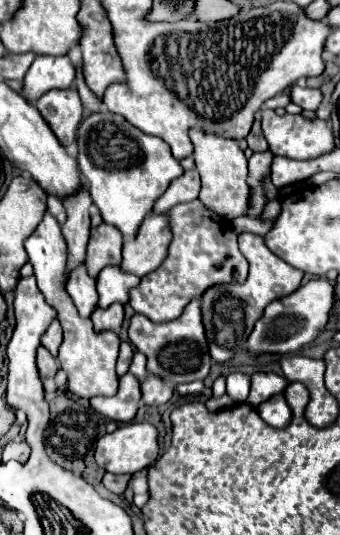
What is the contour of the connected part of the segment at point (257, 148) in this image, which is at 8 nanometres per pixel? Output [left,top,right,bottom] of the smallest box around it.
[246,119,270,153]

